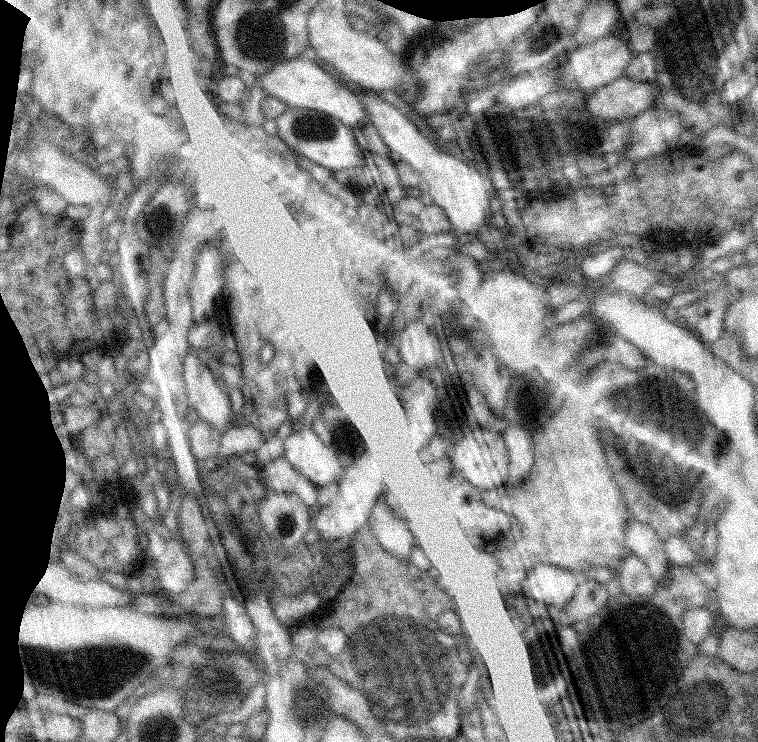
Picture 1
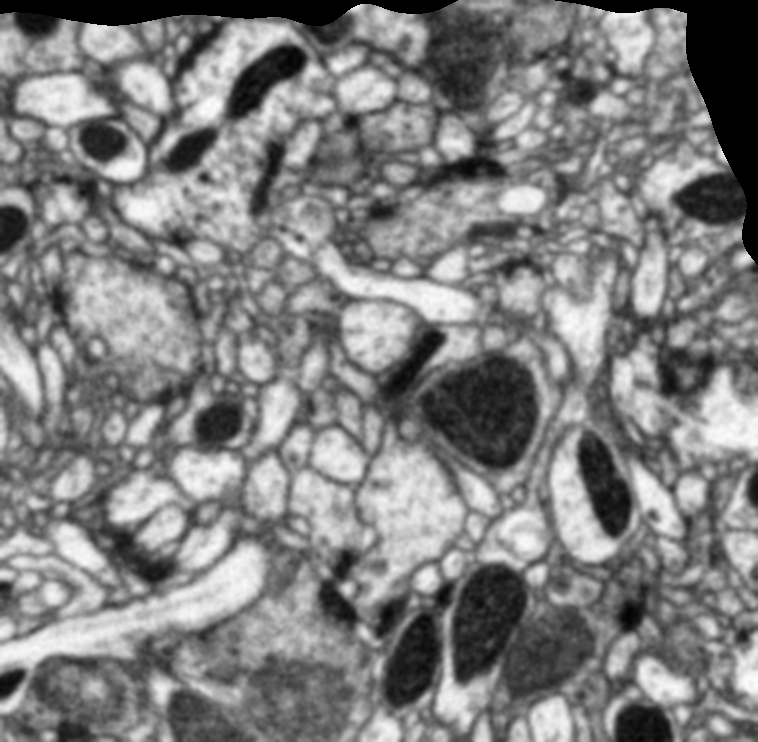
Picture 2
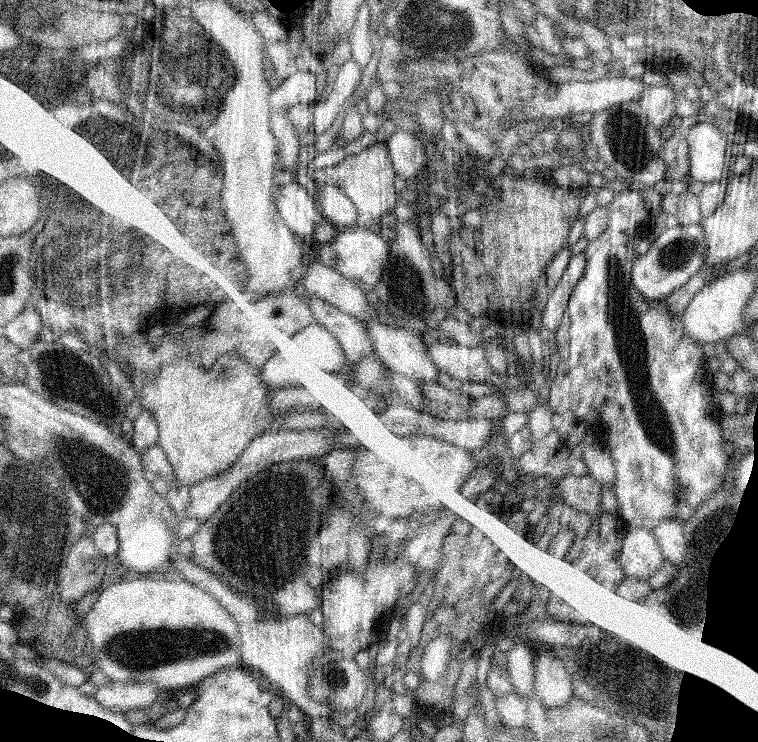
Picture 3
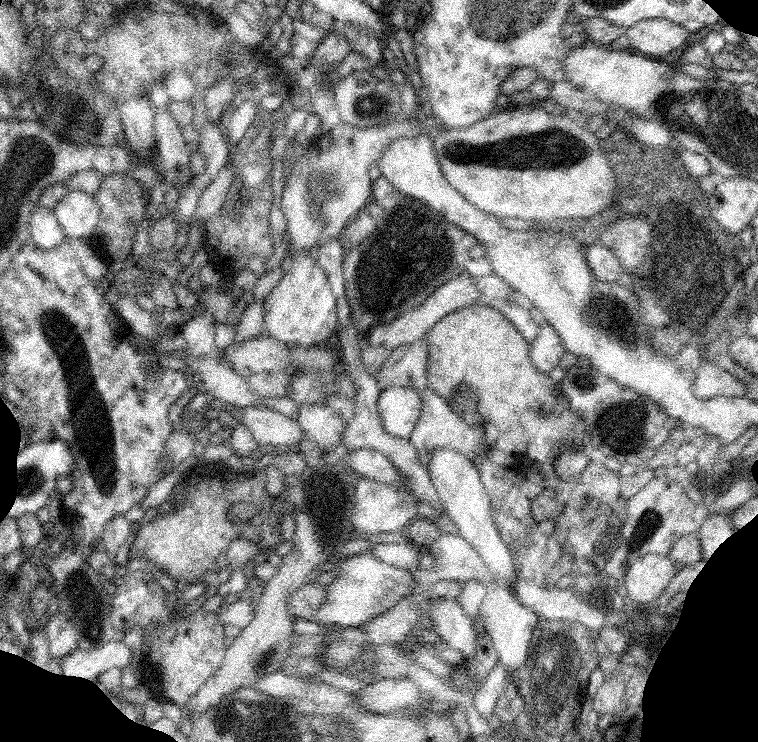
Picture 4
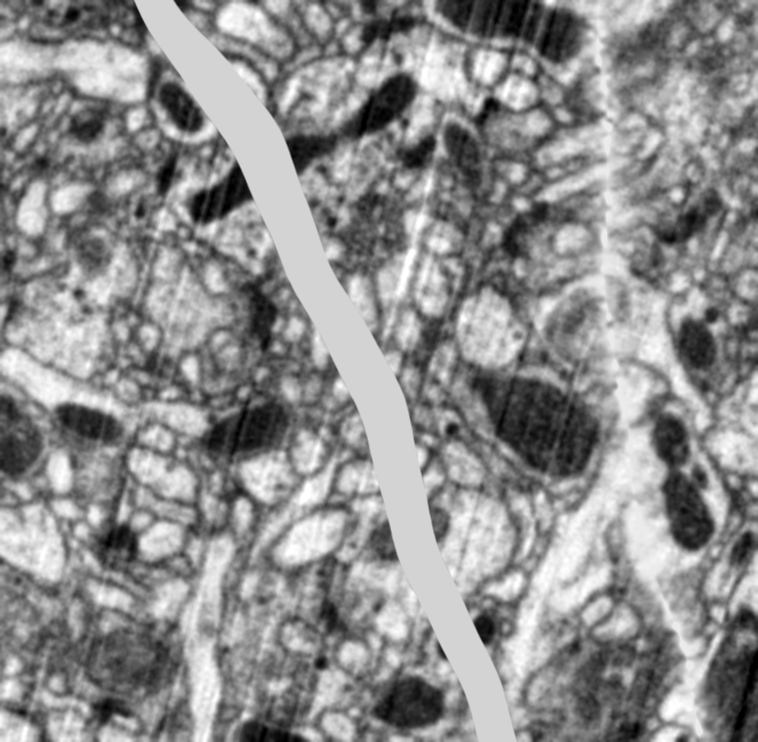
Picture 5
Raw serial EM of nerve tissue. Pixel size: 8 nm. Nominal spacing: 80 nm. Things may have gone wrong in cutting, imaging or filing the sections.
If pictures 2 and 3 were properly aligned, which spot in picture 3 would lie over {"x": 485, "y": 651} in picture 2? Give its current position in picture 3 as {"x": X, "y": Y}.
{"x": 59, "y": 459}

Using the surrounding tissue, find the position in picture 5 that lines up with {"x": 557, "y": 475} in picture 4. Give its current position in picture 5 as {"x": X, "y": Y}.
{"x": 341, "y": 644}

